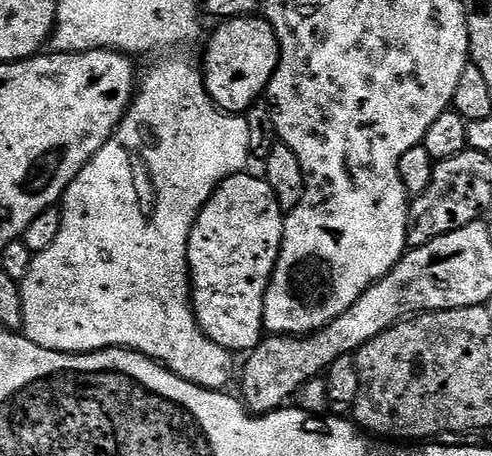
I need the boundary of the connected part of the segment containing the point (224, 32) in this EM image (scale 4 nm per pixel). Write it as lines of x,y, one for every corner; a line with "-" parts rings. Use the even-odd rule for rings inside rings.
251,17
249,19
228,19
217,24
218,27
205,40
206,60
200,63
204,72
206,88
212,97
212,101
222,111
231,113
245,113
250,110
252,104
263,98
266,86
272,81
272,77
278,68
278,38
272,29
272,25
264,17

